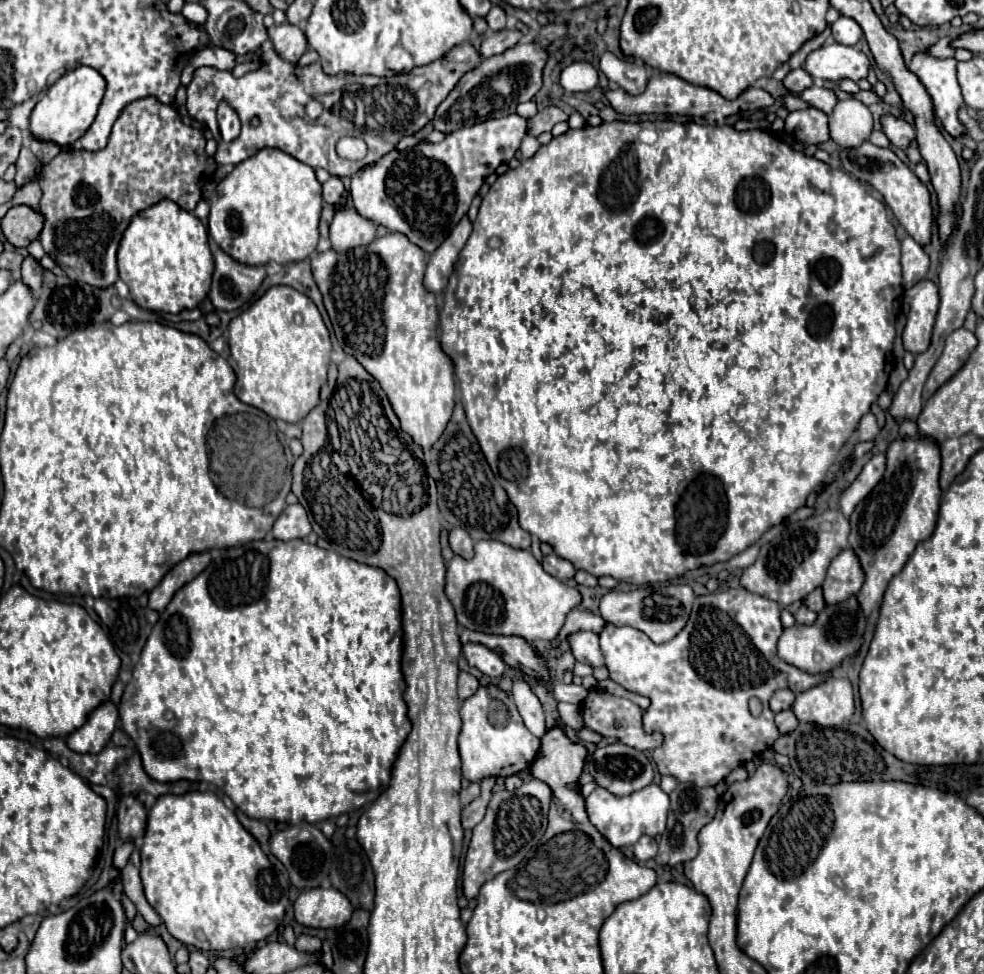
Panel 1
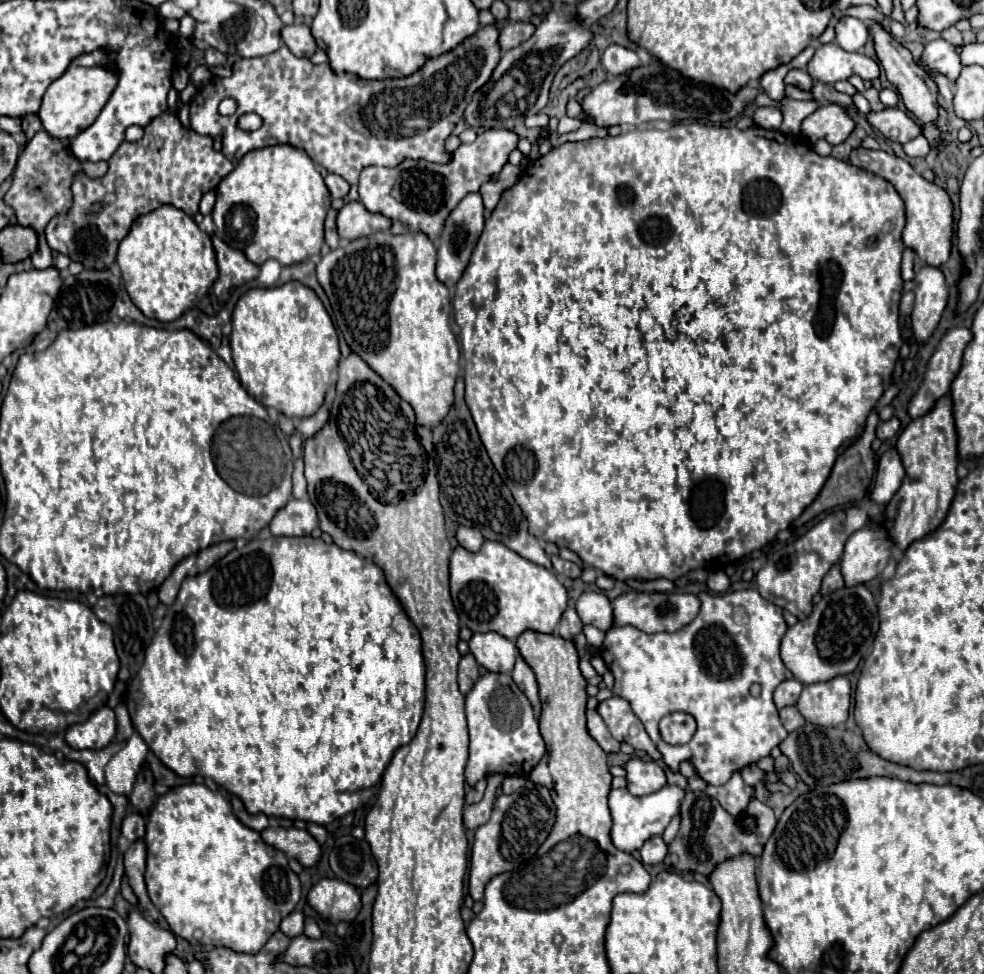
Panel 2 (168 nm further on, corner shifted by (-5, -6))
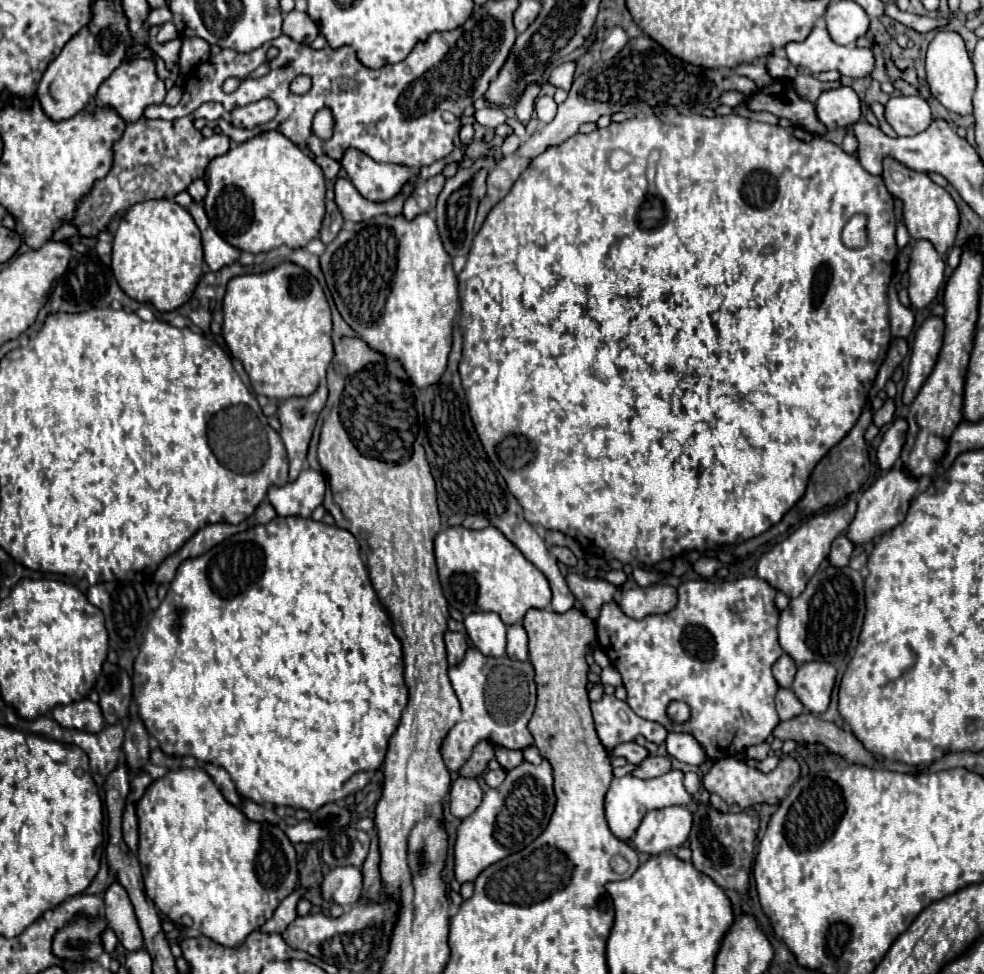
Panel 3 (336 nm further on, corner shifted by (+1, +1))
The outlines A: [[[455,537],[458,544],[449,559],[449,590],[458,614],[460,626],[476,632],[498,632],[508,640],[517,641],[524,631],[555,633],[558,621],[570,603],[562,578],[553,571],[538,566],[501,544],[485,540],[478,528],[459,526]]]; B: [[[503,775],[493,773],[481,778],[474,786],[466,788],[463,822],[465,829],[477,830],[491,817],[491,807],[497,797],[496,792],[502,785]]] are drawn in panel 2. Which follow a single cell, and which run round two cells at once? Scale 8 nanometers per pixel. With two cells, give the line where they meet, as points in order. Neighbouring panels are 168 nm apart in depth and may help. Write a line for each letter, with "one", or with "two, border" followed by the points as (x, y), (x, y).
A: two, border (485, 540), (477, 551), (470, 551), (458, 545)
B: two, border (488, 778), (482, 797), (474, 803), (465, 805)

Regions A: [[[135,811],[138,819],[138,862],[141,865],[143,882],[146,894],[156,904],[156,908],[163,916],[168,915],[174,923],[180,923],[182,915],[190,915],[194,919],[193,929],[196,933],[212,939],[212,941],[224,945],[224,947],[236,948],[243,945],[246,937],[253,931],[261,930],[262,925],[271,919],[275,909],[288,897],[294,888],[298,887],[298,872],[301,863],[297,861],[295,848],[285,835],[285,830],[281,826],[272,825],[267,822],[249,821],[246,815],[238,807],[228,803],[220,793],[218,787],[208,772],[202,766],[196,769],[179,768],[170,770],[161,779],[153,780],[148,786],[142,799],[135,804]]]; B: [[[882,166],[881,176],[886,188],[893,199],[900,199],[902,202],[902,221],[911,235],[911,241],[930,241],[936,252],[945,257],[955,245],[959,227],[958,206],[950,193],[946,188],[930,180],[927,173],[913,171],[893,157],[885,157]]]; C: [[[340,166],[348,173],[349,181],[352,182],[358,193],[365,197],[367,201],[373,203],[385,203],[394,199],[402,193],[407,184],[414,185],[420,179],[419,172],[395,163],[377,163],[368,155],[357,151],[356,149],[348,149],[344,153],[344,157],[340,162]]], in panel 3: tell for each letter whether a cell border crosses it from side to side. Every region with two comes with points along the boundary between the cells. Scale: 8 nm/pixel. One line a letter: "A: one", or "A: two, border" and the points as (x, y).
A: one
B: one
C: one

